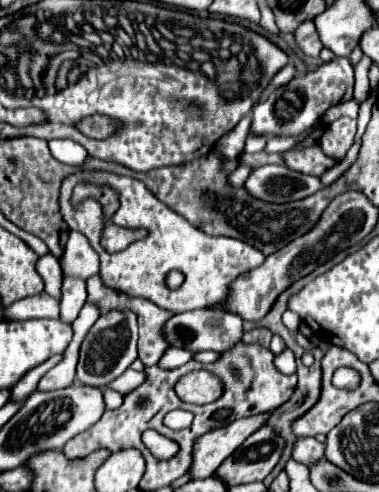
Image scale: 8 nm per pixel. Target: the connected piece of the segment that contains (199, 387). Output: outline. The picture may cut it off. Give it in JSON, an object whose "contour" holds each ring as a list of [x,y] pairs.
{"contour":[[[205,370],[191,372],[177,382],[177,396],[183,402],[191,402],[191,404],[213,402],[222,392],[221,381]]]}

